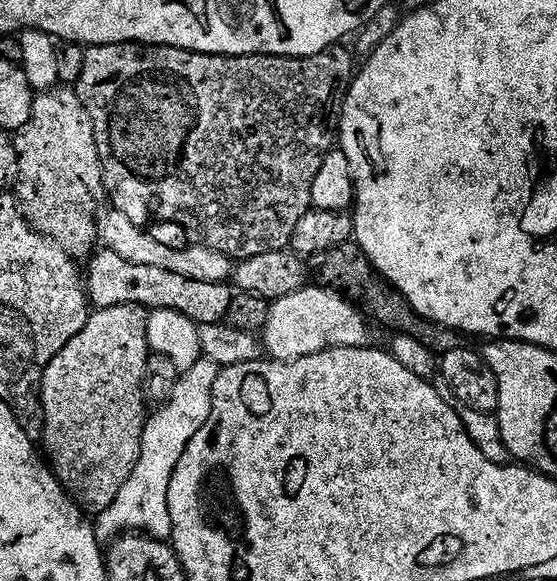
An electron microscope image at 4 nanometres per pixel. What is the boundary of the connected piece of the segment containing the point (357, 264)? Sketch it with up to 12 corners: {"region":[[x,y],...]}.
{"region":[[354,241],[310,256],[318,286],[435,353],[460,332],[418,315]]}

